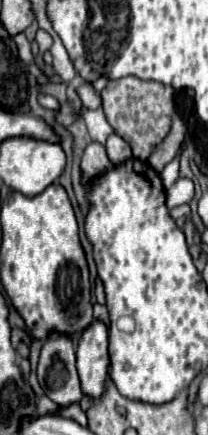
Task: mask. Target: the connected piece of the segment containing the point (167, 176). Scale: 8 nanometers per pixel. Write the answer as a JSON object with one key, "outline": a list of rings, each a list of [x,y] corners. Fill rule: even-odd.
{"outline":[[[185,143],[181,145],[174,160],[167,164],[163,171],[160,173],[160,178],[162,179],[162,184],[164,185],[165,189],[170,188],[179,178],[180,155],[184,148]]]}

